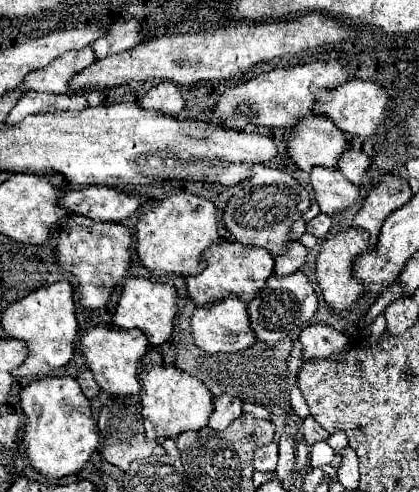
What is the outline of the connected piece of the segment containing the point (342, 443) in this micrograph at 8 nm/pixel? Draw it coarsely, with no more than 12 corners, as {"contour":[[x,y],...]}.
{"contour":[[343,431],[331,433],[326,442],[341,455],[347,447]]}

